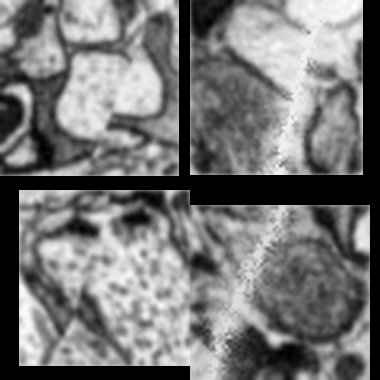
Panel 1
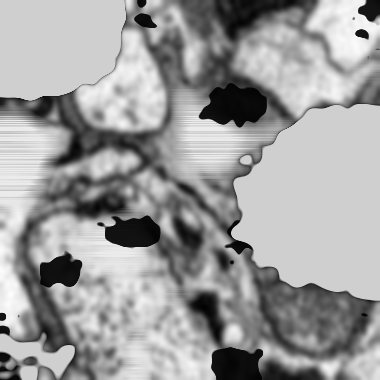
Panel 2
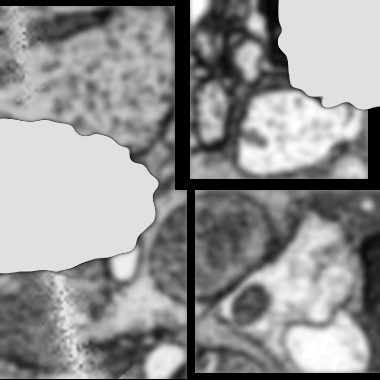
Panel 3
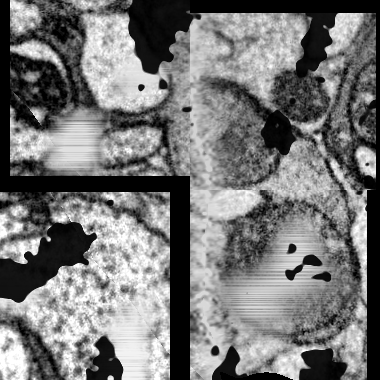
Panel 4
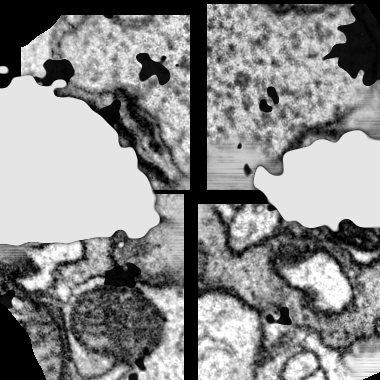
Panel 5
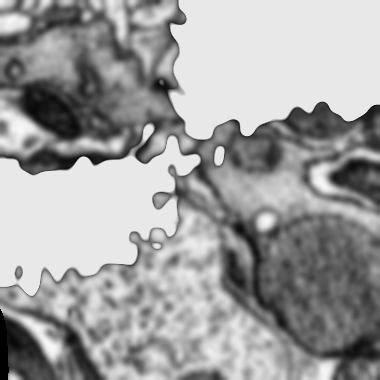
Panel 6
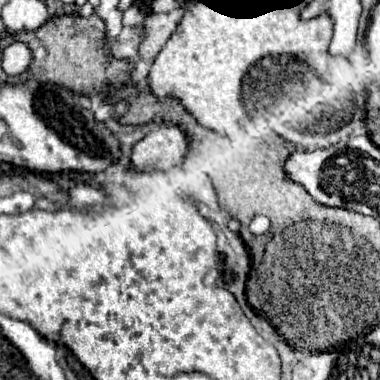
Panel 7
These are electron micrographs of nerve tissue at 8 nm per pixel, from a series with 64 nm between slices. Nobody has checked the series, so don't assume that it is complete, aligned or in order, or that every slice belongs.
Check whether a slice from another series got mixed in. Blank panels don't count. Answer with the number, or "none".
none

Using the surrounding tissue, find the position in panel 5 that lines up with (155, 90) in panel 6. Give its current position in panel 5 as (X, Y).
(262, 292)

